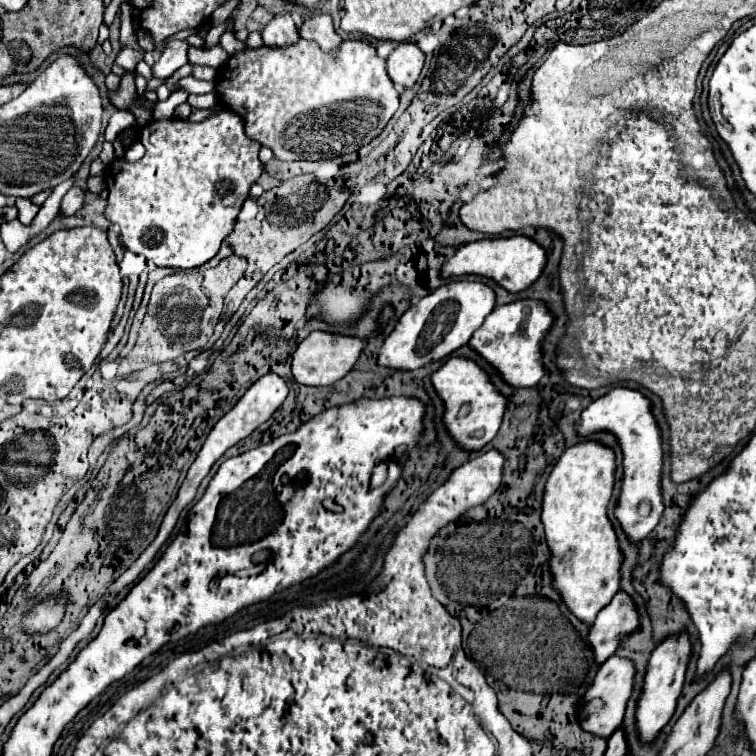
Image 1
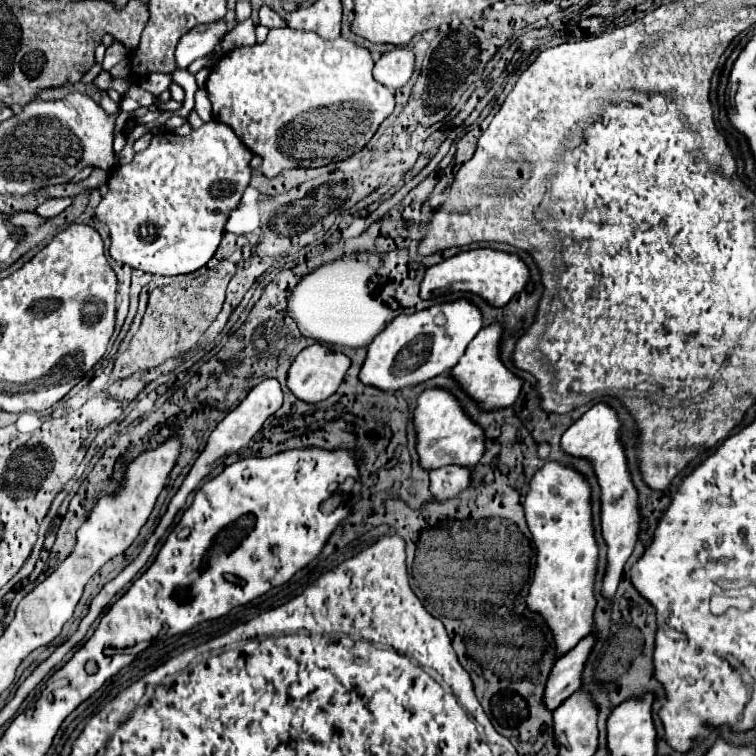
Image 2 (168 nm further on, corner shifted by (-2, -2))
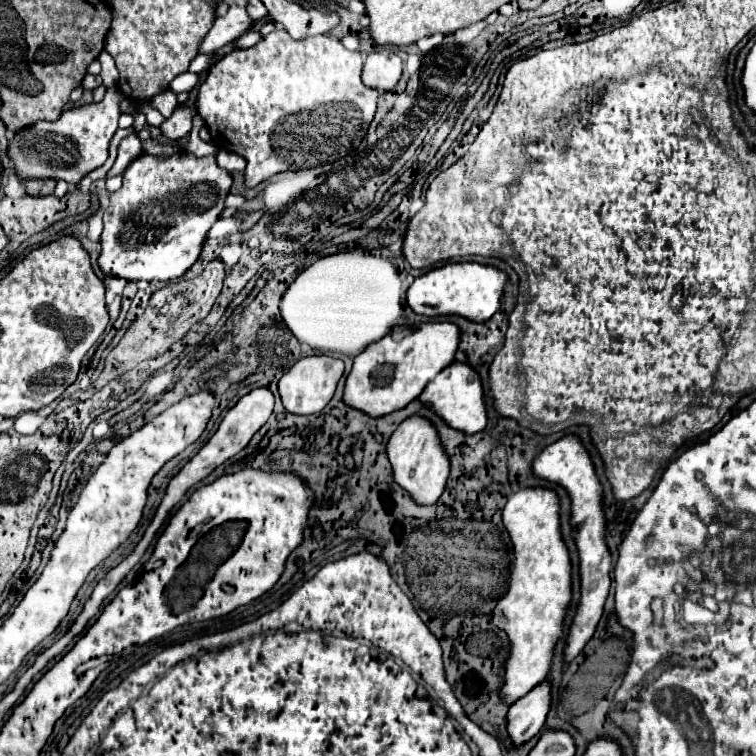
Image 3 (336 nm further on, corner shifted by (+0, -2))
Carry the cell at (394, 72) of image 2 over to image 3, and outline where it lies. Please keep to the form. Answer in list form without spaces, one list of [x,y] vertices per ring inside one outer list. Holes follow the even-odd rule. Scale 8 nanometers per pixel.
[[[373,51],[363,65],[363,83],[371,89],[391,91],[401,79],[401,59],[393,53]]]

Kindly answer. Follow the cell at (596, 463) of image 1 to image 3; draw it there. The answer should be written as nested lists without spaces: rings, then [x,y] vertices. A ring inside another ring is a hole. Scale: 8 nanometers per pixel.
[[[531,487],[531,489],[521,489],[513,493],[505,503],[501,517],[503,517],[505,531],[509,533],[515,559],[511,561],[511,567],[509,567],[509,589],[493,607],[491,617],[493,617],[493,625],[507,633],[509,655],[501,663],[503,671],[499,675],[503,677],[501,679],[503,685],[499,689],[499,697],[503,699],[503,703],[513,705],[517,699],[525,697],[535,685],[539,685],[549,673],[555,643],[563,637],[565,609],[571,601],[571,561],[559,529],[559,499],[551,489]]]

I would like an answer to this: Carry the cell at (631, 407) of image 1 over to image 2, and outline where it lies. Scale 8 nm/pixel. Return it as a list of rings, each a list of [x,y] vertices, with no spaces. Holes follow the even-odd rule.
[[[597,403],[585,415],[581,415],[563,433],[561,439],[561,447],[565,453],[573,457],[587,457],[593,461],[597,481],[601,485],[601,531],[609,547],[607,573],[603,579],[603,595],[607,597],[615,595],[623,567],[635,549],[643,523],[643,515],[639,509],[639,491],[635,489],[635,483],[629,473],[629,461],[625,455],[625,443],[621,439],[621,429],[623,429],[623,421],[619,419],[617,409],[611,407],[609,403]]]

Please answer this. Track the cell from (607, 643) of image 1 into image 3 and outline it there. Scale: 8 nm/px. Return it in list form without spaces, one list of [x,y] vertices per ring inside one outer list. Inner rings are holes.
[[[543,681],[539,687],[533,687],[531,693],[527,693],[523,699],[515,701],[507,711],[507,735],[511,739],[513,747],[521,747],[527,741],[531,741],[545,725],[545,715],[549,711],[549,683]]]

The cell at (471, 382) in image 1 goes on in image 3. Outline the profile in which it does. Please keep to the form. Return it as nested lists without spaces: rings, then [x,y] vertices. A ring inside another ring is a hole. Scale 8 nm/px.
[[[423,417],[405,419],[389,437],[385,453],[391,463],[393,481],[401,489],[405,489],[417,505],[435,505],[439,501],[449,475],[449,459],[437,437],[437,431],[429,421],[425,421]]]

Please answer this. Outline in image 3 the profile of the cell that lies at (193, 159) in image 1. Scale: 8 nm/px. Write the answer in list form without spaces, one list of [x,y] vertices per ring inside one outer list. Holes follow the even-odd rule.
[[[187,151],[167,159],[137,157],[127,167],[123,185],[111,195],[111,205],[103,215],[105,227],[97,259],[101,271],[127,281],[163,283],[179,279],[197,261],[231,185],[231,175],[217,165],[215,157],[197,159]]]

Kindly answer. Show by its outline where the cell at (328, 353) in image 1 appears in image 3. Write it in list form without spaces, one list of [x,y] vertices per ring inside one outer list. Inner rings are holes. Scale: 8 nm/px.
[[[313,355],[297,361],[281,379],[279,379],[279,395],[283,407],[293,415],[311,415],[321,413],[323,407],[331,401],[335,387],[343,375],[343,361],[331,355]]]

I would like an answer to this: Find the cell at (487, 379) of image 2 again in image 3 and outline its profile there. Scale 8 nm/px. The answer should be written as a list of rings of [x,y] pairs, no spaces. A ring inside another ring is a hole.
[[[451,363],[449,367],[445,367],[423,391],[423,395],[419,395],[419,401],[433,411],[447,427],[461,431],[463,435],[475,435],[479,433],[485,423],[487,423],[487,415],[485,415],[485,401],[483,401],[483,387],[479,381],[479,375],[465,363]]]

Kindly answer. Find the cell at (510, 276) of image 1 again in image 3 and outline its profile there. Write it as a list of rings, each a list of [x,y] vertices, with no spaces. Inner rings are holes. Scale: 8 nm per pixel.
[[[447,263],[439,269],[431,269],[411,283],[407,289],[407,305],[425,317],[459,315],[469,321],[483,323],[499,309],[505,283],[507,275],[495,267],[485,267],[479,263]]]

